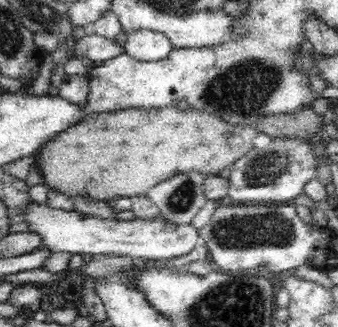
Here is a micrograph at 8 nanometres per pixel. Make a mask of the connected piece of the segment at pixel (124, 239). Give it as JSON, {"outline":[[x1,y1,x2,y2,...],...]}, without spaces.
{"outline":[[34,203,25,212,28,232,38,233,50,253,66,252,94,256,123,256,132,260,171,261,188,256,199,243,200,233,194,225,176,225,158,220,117,219,90,217,74,211,54,209]]}

